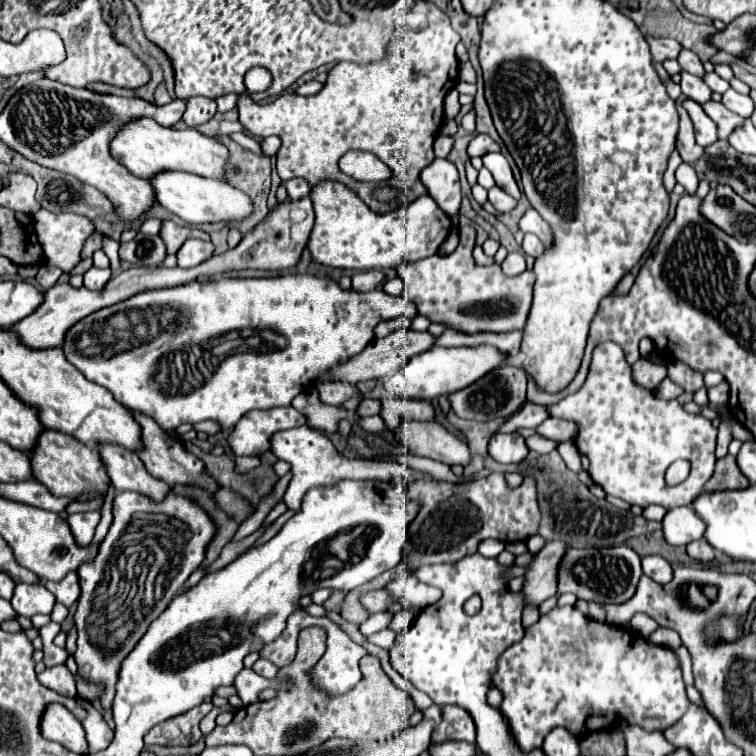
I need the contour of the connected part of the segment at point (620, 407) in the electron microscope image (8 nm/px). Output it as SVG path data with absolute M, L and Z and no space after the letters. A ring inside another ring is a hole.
M604 342L594 348L590 372L584 386L576 394L566 396L556 406L550 406L550 414L556 418L572 420L580 426L576 446L590 460L588 472L592 480L598 486L602 486L606 494L622 498L628 504L636 504L640 508L646 508L650 504L660 504L666 510L676 506L688 506L702 492L706 480L714 472L714 464L716 464L714 448L716 448L718 428L714 428L712 422L700 414L684 412L676 400L660 400L654 396L654 392L634 384L632 368L624 358L622 348L614 342ZM676 460L690 462L690 476L680 486L668 486L664 474L666 468Z

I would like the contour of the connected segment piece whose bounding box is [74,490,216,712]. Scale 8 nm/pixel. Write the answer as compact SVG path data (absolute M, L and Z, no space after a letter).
M170 490L164 502L154 502L152 498L138 492L120 492L114 498L112 512L114 520L106 538L98 546L98 554L90 560L90 564L82 564L78 568L82 594L74 616L78 628L78 650L74 654L78 674L90 682L106 684L106 692L100 702L102 706L108 706L108 712L114 700L112 688L116 686L122 660L128 656L128 652L132 652L152 620L156 620L166 610L188 576L202 564L202 560L206 558L206 548L216 536L216 524L208 516L208 512L200 508L192 498L176 494L174 490Z

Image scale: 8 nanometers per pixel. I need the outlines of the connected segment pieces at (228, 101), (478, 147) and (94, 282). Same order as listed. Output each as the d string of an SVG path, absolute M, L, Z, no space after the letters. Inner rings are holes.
M228 94L228 96L220 96L218 100L218 112L228 112L228 110L234 110L236 104L238 104L238 96L236 94Z
M476 134L468 144L468 156L484 156L488 152L500 152L500 146L488 134Z
M90 268L84 274L84 286L88 290L102 290L106 286L106 282L110 280L110 268Z

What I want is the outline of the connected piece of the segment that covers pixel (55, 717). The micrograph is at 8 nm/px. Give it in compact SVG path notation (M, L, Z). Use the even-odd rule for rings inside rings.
M50 704L42 716L42 736L60 742L76 754L88 754L86 736L80 730L80 722L60 704Z

